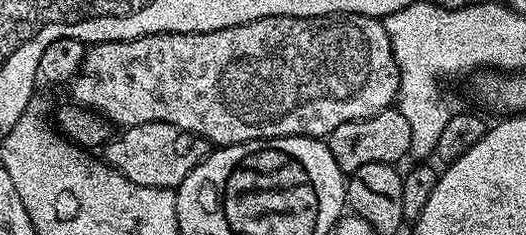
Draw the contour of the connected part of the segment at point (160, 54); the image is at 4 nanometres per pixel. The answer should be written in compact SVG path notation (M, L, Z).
M267 16L254 22L246 22L242 26L230 26L226 30L210 30L209 32L159 32L153 36L140 36L137 40L111 40L105 44L91 45L85 51L84 61L79 72L72 77L71 103L81 108L90 108L116 126L131 126L146 122L162 122L183 132L192 132L208 141L212 146L226 144L245 144L251 140L269 140L279 136L315 136L326 138L342 122L370 118L384 108L393 107L400 89L400 71L394 62L392 43L386 34L383 23L374 16Z

